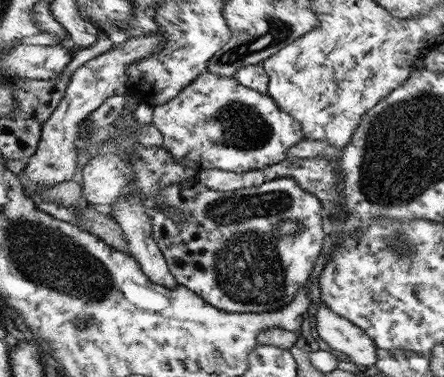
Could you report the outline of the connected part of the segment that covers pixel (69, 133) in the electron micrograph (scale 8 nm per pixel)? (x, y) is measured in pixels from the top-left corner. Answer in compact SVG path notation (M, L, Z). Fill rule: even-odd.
M151 33L144 37L133 37L123 41L118 47L105 51L98 57L87 61L82 68L74 73L67 85L66 96L59 107L51 113L42 129L42 139L34 156L27 160L25 176L28 197L35 197L36 192L47 187L70 181L78 165L78 156L74 141L80 137L80 125L95 109L114 96L124 96L127 83L127 69L135 61L147 59L165 46L163 33Z

